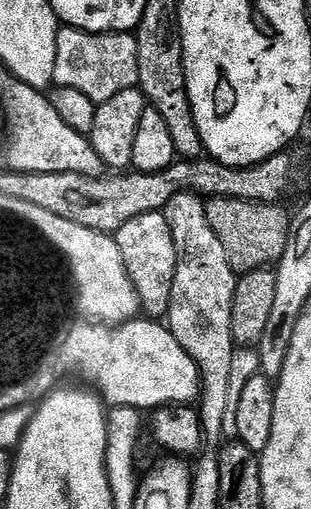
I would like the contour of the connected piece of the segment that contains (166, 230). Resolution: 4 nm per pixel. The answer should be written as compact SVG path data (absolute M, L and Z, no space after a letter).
M163 212L142 214L138 218L130 218L126 226L114 233L114 239L118 250L122 250L122 262L126 262L126 274L130 274L130 280L134 282L143 315L148 318L167 317L177 265L170 222L166 222Z

